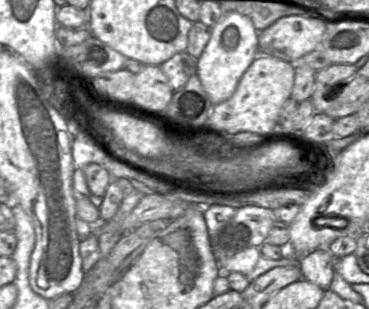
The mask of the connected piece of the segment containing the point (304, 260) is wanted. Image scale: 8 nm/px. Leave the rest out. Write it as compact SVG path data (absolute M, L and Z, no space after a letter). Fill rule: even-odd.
M326 247L318 248L299 259L302 277L322 289L328 289L334 274L334 257Z

